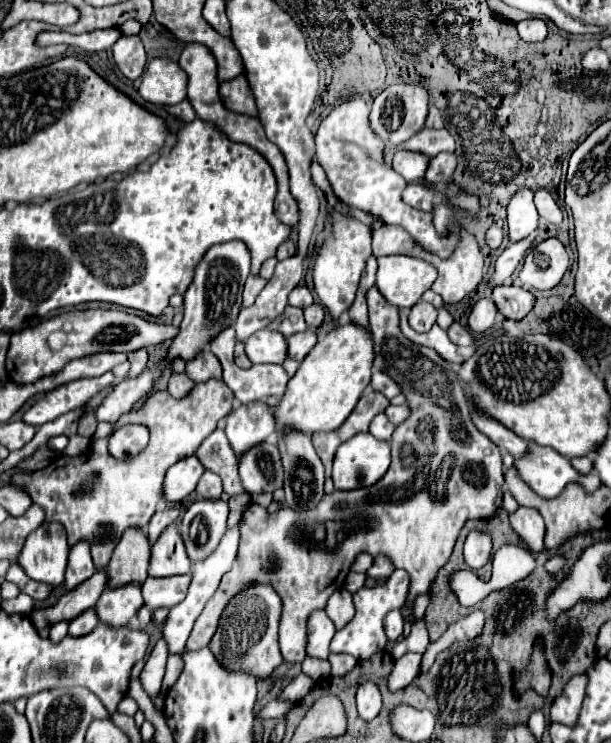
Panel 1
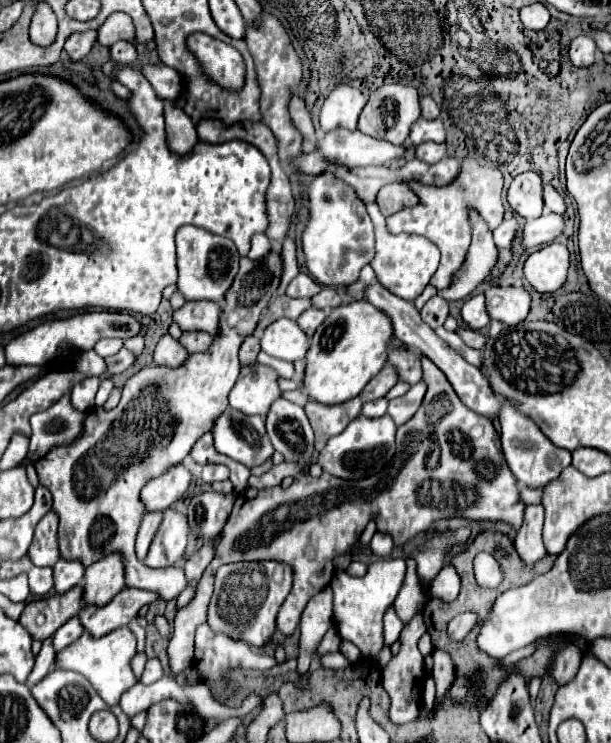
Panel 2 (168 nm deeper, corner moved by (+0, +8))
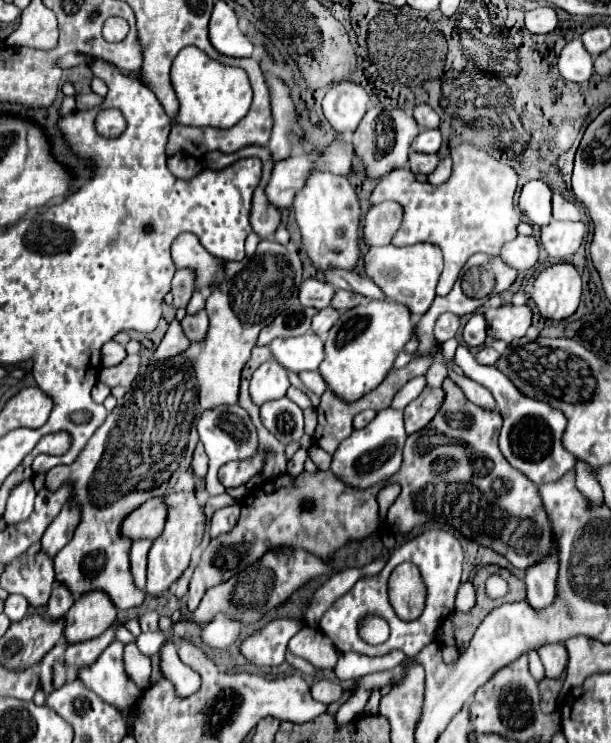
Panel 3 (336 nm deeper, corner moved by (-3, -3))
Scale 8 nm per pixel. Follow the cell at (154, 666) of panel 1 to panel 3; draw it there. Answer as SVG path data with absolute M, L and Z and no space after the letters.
M148 611L140 615L138 621L140 621L142 631L158 631L158 613L156 611Z

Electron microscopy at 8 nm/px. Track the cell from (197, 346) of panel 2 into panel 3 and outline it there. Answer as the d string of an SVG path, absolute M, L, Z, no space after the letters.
M200 309L196 315L186 315L182 319L182 327L184 327L184 333L188 335L190 341L200 341L202 335L206 335L206 331L208 331L206 311Z

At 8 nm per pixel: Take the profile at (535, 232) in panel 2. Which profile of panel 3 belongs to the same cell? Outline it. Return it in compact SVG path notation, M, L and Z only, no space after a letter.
M552 221L542 227L542 245L552 259L568 259L582 245L586 225L582 221Z

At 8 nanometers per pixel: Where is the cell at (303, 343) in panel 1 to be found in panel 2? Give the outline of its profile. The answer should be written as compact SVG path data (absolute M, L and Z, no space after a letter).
M311 306L307 312L303 312L303 314L299 316L297 324L299 324L301 330L307 334L307 338L311 338L323 320L325 320L325 314L323 314L321 310L317 310L317 308Z

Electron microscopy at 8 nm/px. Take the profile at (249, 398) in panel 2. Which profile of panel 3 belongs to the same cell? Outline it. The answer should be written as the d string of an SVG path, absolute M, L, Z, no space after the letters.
M270 357L254 371L250 381L250 395L252 395L252 401L260 405L268 399L284 397L288 387L290 387L288 369L282 367L274 357Z

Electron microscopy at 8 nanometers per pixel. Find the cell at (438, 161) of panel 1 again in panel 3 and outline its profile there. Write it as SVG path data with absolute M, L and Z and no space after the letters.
M410 153L410 171L412 173L432 173L438 165L438 155L426 155L426 153Z

